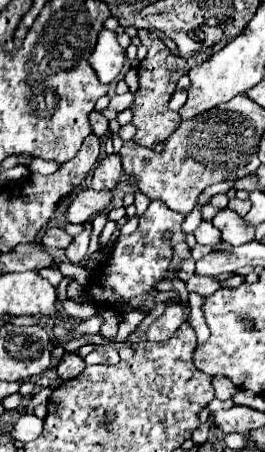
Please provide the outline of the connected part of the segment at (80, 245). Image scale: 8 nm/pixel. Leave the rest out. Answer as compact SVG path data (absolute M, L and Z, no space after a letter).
M85 223L83 225L83 231L75 237L73 245L65 251L67 259L71 265L83 265L83 259L85 259L85 253L87 253L87 245L89 245L89 233L91 233L91 223Z

